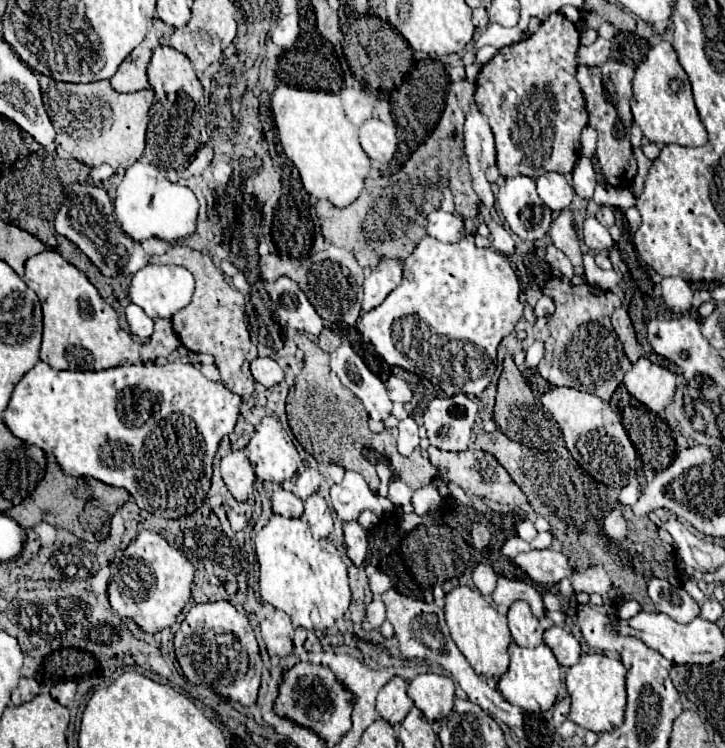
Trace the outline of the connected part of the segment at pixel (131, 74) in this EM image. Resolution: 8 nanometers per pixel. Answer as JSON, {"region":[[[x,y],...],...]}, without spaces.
{"region":[[[155,19],[153,28],[142,44],[138,44],[132,54],[120,64],[118,72],[110,78],[110,84],[116,92],[138,92],[148,88],[148,78],[146,78],[146,68],[152,56],[152,50],[160,45],[160,38],[166,30],[171,32],[172,27],[165,24],[160,19]]]}

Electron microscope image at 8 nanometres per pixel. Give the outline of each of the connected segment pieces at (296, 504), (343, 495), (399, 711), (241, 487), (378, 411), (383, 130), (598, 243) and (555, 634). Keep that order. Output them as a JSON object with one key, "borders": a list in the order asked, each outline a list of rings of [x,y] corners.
{"borders":[[[[278,488],[272,494],[272,512],[286,516],[286,518],[300,518],[302,516],[302,500],[298,496],[294,496],[288,490]]],[[[346,472],[344,480],[332,486],[330,498],[332,508],[342,522],[356,520],[362,510],[372,510],[376,516],[394,512],[394,504],[388,498],[370,492],[366,480],[358,472]]],[[[394,676],[380,692],[376,712],[390,724],[400,724],[406,718],[406,712],[414,706],[414,702],[406,694],[408,682],[400,676]]],[[[244,450],[228,452],[222,458],[222,480],[236,500],[248,500],[254,490],[254,468]]],[[[348,342],[340,344],[332,352],[332,372],[340,378],[340,382],[350,388],[368,410],[370,418],[386,420],[392,412],[392,400],[388,398],[386,386],[378,376],[374,376],[364,360],[352,350]]],[[[366,120],[360,126],[360,144],[364,152],[378,162],[390,162],[398,148],[396,128],[392,124],[384,124],[382,120]]],[[[586,218],[584,220],[582,234],[584,234],[584,244],[594,252],[610,250],[614,246],[612,236],[608,234],[608,230],[596,218]]],[[[552,626],[550,630],[544,632],[544,642],[554,652],[560,666],[570,668],[570,666],[578,664],[578,660],[580,660],[580,642],[568,630],[564,630],[560,626]]]]}

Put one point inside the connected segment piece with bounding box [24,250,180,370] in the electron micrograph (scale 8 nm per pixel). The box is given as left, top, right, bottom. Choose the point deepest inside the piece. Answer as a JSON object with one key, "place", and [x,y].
{"place":[71,340]}

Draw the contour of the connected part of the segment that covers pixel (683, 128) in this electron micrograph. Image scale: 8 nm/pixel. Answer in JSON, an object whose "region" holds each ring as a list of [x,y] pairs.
{"region":[[[662,40],[654,48],[648,50],[644,62],[636,68],[632,80],[633,97],[631,111],[634,122],[640,126],[642,134],[658,144],[680,144],[680,146],[704,146],[708,140],[706,128],[698,118],[698,110],[694,106],[690,80],[682,66],[678,64],[678,56],[670,42]]]}

